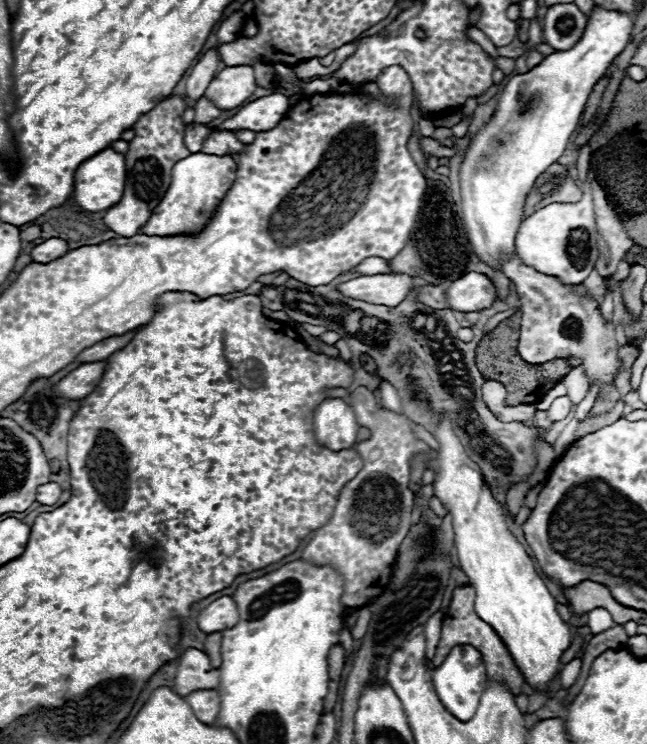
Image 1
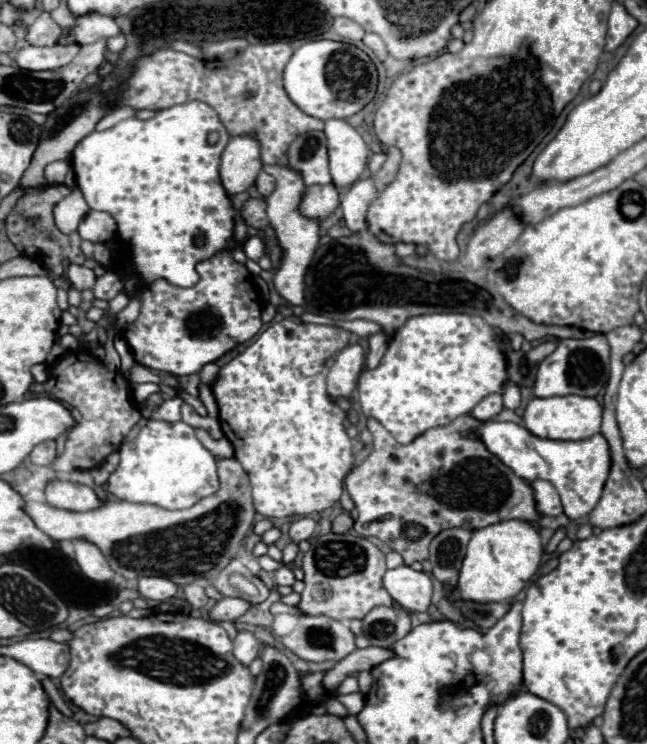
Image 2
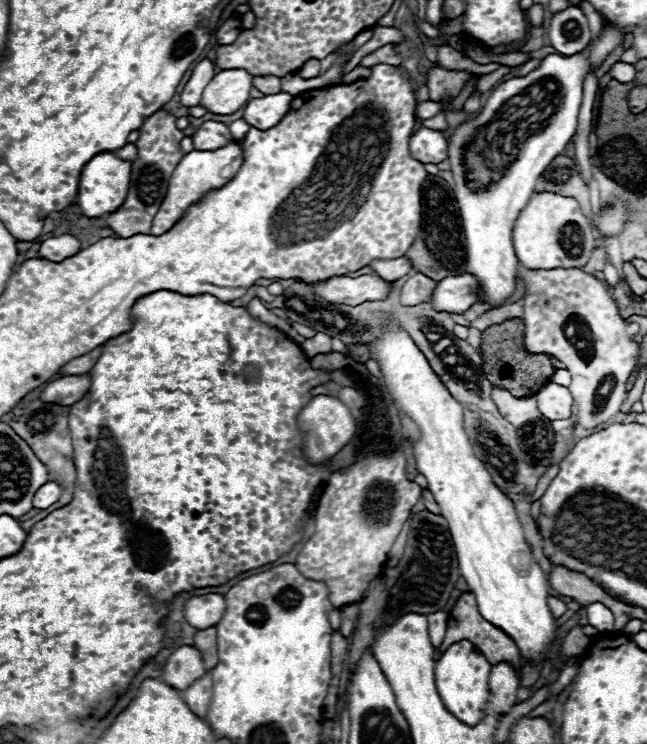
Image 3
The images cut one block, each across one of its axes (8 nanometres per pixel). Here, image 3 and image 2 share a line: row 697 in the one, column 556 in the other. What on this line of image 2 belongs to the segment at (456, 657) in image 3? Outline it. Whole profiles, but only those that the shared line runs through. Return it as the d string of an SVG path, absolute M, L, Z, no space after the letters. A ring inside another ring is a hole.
M496 420L484 422L476 430L476 434L486 444L486 448L494 456L498 456L508 468L512 468L514 474L520 476L522 480L526 482L548 480L550 484L554 484L554 488L562 498L564 512L566 516L572 516L572 520L586 516L588 512L592 512L594 504L598 504L612 464L610 446L602 434L594 434L586 440L576 442L548 440L530 434L524 426L518 426L514 422L496 422Z

